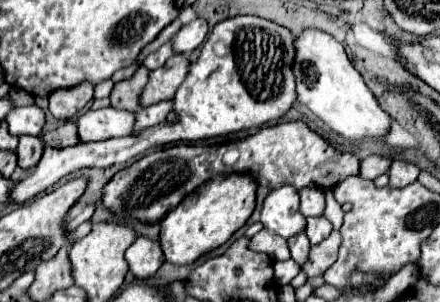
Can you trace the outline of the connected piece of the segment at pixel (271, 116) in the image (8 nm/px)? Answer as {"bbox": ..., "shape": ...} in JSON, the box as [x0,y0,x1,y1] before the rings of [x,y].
{"bbox":[16,16,296,204],"shape":[[[234,16],[212,28],[202,44],[200,56],[190,66],[188,78],[174,96],[176,124],[146,128],[140,134],[108,138],[100,142],[76,144],[72,148],[44,146],[44,154],[28,178],[16,186],[16,204],[22,204],[60,178],[82,168],[106,168],[124,164],[126,160],[144,154],[148,148],[178,140],[206,140],[240,130],[260,128],[280,120],[296,102],[296,76],[292,72],[296,58],[294,34],[272,20],[258,16]]]}

